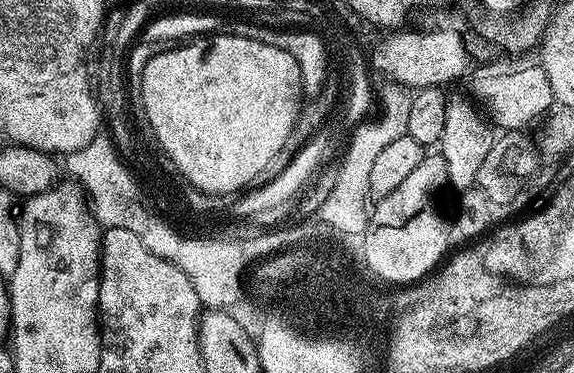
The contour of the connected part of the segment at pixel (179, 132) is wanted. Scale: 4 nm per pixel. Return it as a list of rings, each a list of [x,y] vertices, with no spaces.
[[[214,33],[212,36],[201,36],[188,44],[177,44],[172,48],[162,49],[154,53],[142,74],[142,102],[147,117],[154,129],[158,144],[171,156],[178,175],[202,192],[212,196],[244,191],[244,186],[253,184],[259,172],[267,168],[290,135],[292,126],[296,122],[302,100],[301,77],[299,64],[295,64],[295,56],[291,52],[283,52],[283,48],[271,48],[271,44],[259,44],[259,40],[247,40],[236,34]]]

